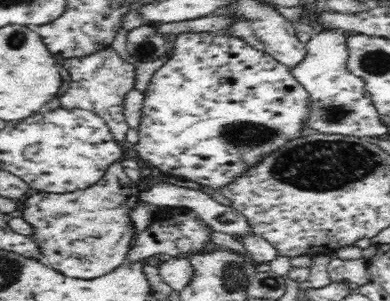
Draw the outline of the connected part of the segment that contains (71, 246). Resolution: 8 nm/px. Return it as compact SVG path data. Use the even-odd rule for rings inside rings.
M114 162L108 166L108 172L100 178L98 184L90 186L86 190L66 194L33 192L24 200L24 206L20 212L24 219L30 222L30 225L34 225L34 234L31 237L40 245L43 261L52 270L57 270L68 278L92 280L92 278L100 278L123 265L129 256L137 230L127 212L136 206L139 194L137 182L128 177L120 162Z

